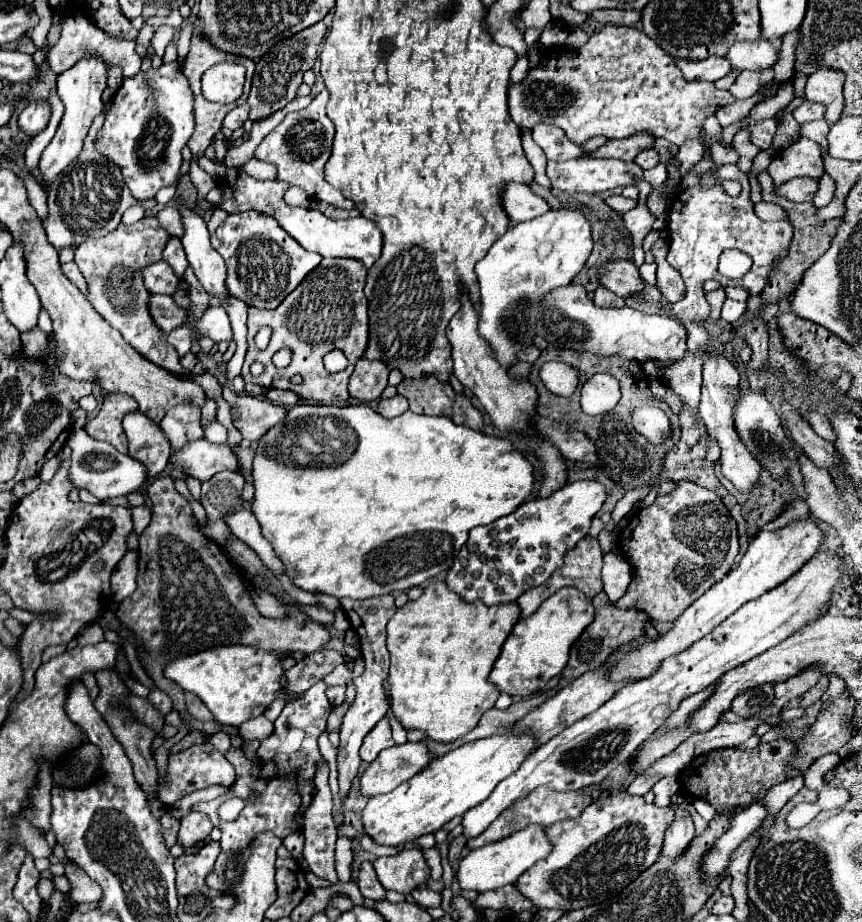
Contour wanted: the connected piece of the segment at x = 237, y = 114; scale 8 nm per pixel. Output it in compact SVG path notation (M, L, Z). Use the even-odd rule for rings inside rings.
M247 104L237 106L237 108L233 108L233 110L225 116L225 120L223 120L223 128L237 130L237 128L243 126L243 122L245 122L247 116L249 116L249 106L247 106Z

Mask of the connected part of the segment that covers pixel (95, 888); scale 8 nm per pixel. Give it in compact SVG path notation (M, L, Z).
M65 864L65 878L69 880L69 898L75 904L97 902L101 898L101 886L93 882L77 864Z

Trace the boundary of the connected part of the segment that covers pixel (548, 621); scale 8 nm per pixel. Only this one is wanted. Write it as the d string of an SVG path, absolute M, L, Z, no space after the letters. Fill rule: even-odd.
M561 588L551 598L547 598L535 614L515 624L503 644L501 656L493 666L491 682L497 684L501 692L521 698L543 690L543 686L553 676L559 676L561 670L567 666L571 644L587 628L587 624L591 624L593 618L593 602L583 592L579 592L577 588Z

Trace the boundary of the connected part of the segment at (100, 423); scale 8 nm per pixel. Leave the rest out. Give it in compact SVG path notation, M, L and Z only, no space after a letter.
M107 394L101 410L87 422L85 432L95 440L113 444L119 452L127 452L127 436L123 432L121 420L135 408L137 402L129 394Z

